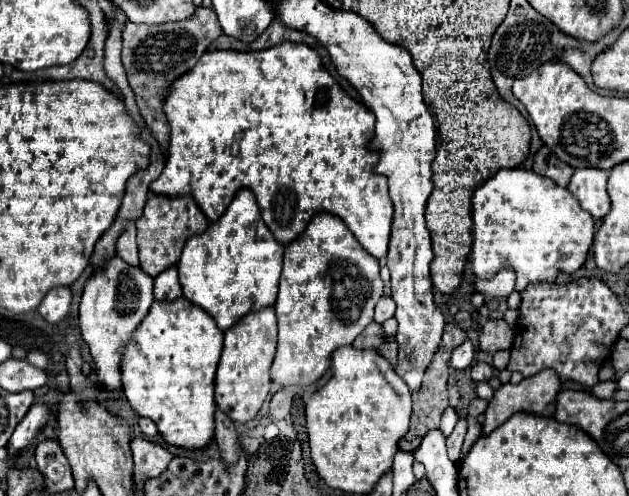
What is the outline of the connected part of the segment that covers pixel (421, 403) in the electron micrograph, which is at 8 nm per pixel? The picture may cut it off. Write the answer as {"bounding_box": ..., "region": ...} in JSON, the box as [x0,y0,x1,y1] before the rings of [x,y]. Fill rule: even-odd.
{"bounding_box":[399,323,467,451],"region":[[[447,323],[445,333],[443,333],[441,347],[435,351],[435,357],[433,357],[433,361],[429,363],[429,367],[427,367],[427,371],[425,371],[423,387],[421,387],[421,391],[413,393],[413,415],[411,415],[411,425],[409,425],[407,435],[405,435],[405,437],[401,439],[401,443],[399,443],[399,449],[401,449],[401,451],[415,451],[415,449],[421,445],[423,435],[425,435],[427,431],[439,427],[439,417],[441,417],[441,413],[443,413],[443,411],[447,409],[447,405],[449,405],[449,399],[447,399],[447,377],[449,377],[447,369],[449,369],[449,355],[451,355],[451,351],[453,351],[457,345],[461,345],[465,339],[467,339],[467,333],[465,333],[461,327],[457,327],[455,323]]]}

